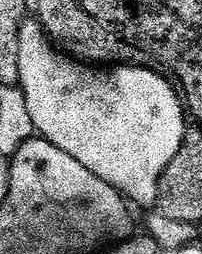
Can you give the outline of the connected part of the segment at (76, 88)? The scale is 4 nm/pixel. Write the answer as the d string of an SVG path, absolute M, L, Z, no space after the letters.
M32 17L25 18L24 24L20 26L18 65L18 87L25 95L35 130L43 138L58 145L62 153L70 153L74 161L86 165L94 177L102 177L102 181L119 191L125 200L133 204L136 202L140 207L155 208L160 197L160 178L178 154L186 130L186 107L177 88L157 71L141 65L116 65L111 69L101 69L77 61L59 50L48 38L44 26Z

